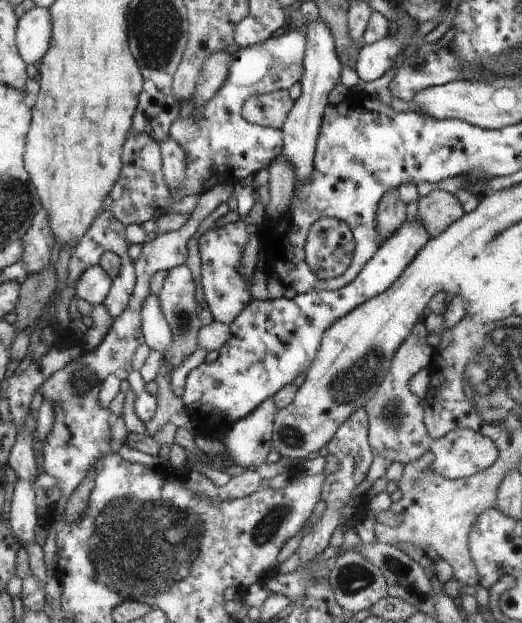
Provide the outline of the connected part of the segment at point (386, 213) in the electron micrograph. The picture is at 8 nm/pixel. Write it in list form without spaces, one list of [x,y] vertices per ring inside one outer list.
[[[390,189],[384,193],[376,209],[376,231],[383,242],[407,221],[406,209],[407,205],[398,195],[397,189]]]

